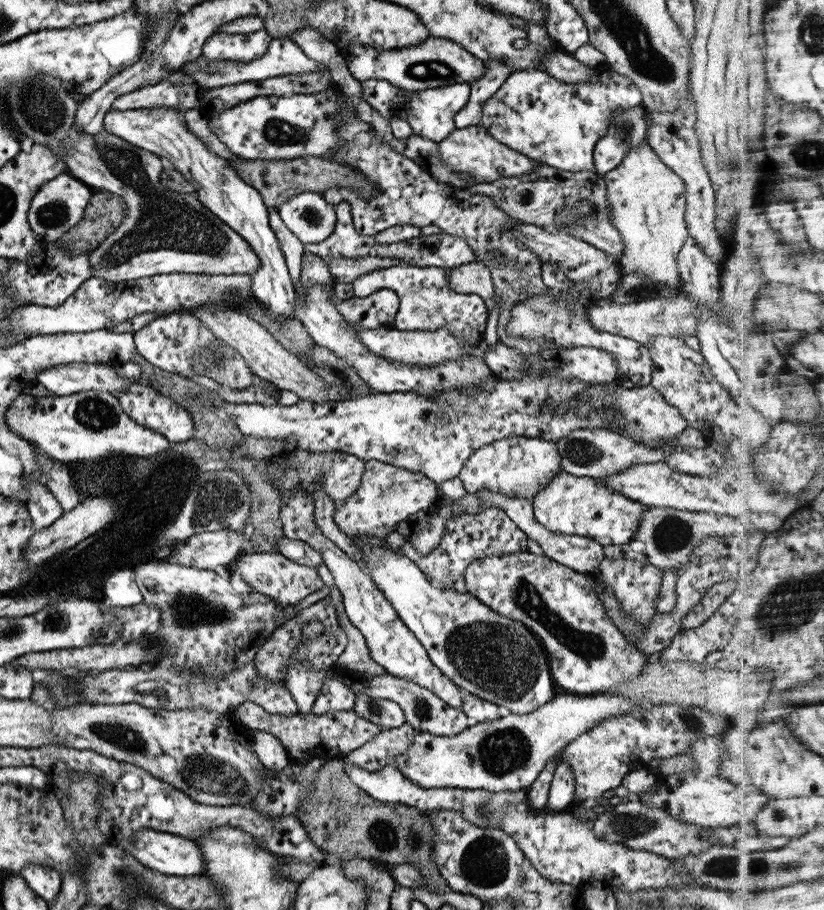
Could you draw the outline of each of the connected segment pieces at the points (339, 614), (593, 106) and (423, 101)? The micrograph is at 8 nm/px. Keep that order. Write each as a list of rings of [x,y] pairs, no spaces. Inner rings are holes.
[[[317,564],[315,571],[317,571],[319,577],[323,580],[323,583],[325,583],[325,586],[330,588],[328,597],[330,597],[333,603],[331,610],[335,611],[337,627],[339,627],[347,637],[347,644],[342,653],[337,656],[336,663],[341,667],[364,673],[367,676],[384,675],[386,672],[384,668],[370,658],[363,636],[361,636],[359,630],[348,621],[342,607],[340,592],[336,590],[329,570],[327,570],[324,564]]]
[[[604,67],[597,72],[589,83],[567,84],[551,78],[545,72],[529,68],[515,71],[487,99],[481,107],[479,125],[501,144],[511,150],[528,156],[532,161],[542,162],[547,166],[569,172],[591,171],[594,162],[591,158],[595,143],[607,130],[608,122],[616,110],[627,110],[641,104],[641,93],[629,78]]]
[[[375,78],[358,83],[360,84],[360,99],[365,101],[374,112],[376,110],[389,122],[392,118],[400,118],[411,127],[413,135],[436,143],[456,129],[453,117],[465,106],[470,94],[470,85],[465,83],[416,91],[403,90],[385,80]]]

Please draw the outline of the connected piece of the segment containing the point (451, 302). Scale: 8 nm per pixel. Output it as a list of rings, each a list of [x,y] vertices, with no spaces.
[[[400,264],[361,275],[351,282],[351,287],[353,295],[359,298],[364,297],[367,291],[390,289],[398,297],[398,310],[391,324],[396,330],[435,332],[445,327],[455,339],[475,343],[485,332],[490,312],[478,295],[453,292],[447,284],[447,270],[447,268],[419,268]]]

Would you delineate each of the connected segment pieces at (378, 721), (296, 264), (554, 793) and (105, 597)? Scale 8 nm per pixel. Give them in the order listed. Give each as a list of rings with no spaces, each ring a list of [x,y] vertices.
[[[354,693],[352,711],[361,718],[366,718],[371,724],[381,726],[385,730],[397,728],[404,722],[400,706],[393,701],[382,698],[371,698],[366,694]]]
[[[267,207],[267,224],[280,244],[288,275],[295,290],[296,287],[298,288],[298,280],[301,275],[301,258],[304,253],[302,250],[303,244],[292,232],[287,230],[287,227],[283,224],[273,207]]]
[[[558,758],[551,784],[549,794],[546,799],[546,810],[551,812],[569,812],[569,807],[575,803],[574,778],[569,766]]]
[[[123,567],[105,579],[100,598],[109,605],[128,607],[141,604],[142,596],[134,581],[132,567]]]

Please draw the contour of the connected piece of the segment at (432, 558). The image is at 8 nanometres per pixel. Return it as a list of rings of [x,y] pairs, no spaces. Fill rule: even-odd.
[[[486,508],[475,515],[463,514],[453,517],[444,524],[444,533],[438,545],[430,550],[431,554],[419,556],[412,544],[407,541],[399,550],[411,563],[417,565],[421,572],[431,581],[435,581],[444,588],[453,588],[455,582],[463,582],[466,566],[475,558],[489,558],[491,554],[519,554],[526,551],[526,534],[507,518],[506,512],[500,508]]]

